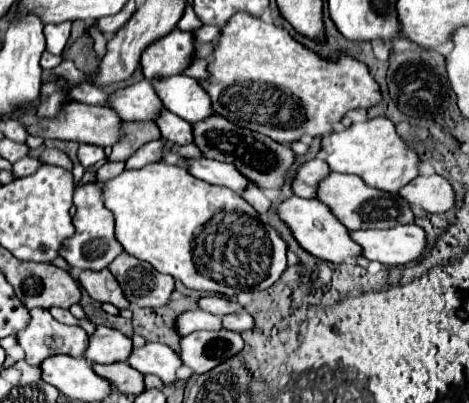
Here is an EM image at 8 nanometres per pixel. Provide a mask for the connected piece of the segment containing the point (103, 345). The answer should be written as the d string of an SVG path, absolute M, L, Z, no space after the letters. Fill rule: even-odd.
M96 325L94 333L88 337L88 349L84 357L92 363L116 363L126 361L126 355L132 351L130 337L122 335L116 329Z

